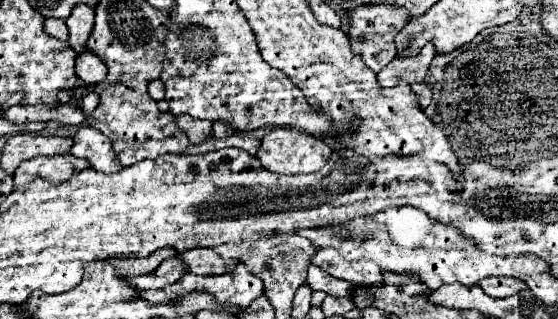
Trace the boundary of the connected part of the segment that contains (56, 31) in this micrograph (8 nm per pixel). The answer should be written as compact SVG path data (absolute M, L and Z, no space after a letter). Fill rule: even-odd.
M50 18L50 20L46 20L44 28L46 28L46 32L52 38L58 38L58 40L64 40L64 42L68 40L68 26L66 26L66 22L60 22L60 20Z

